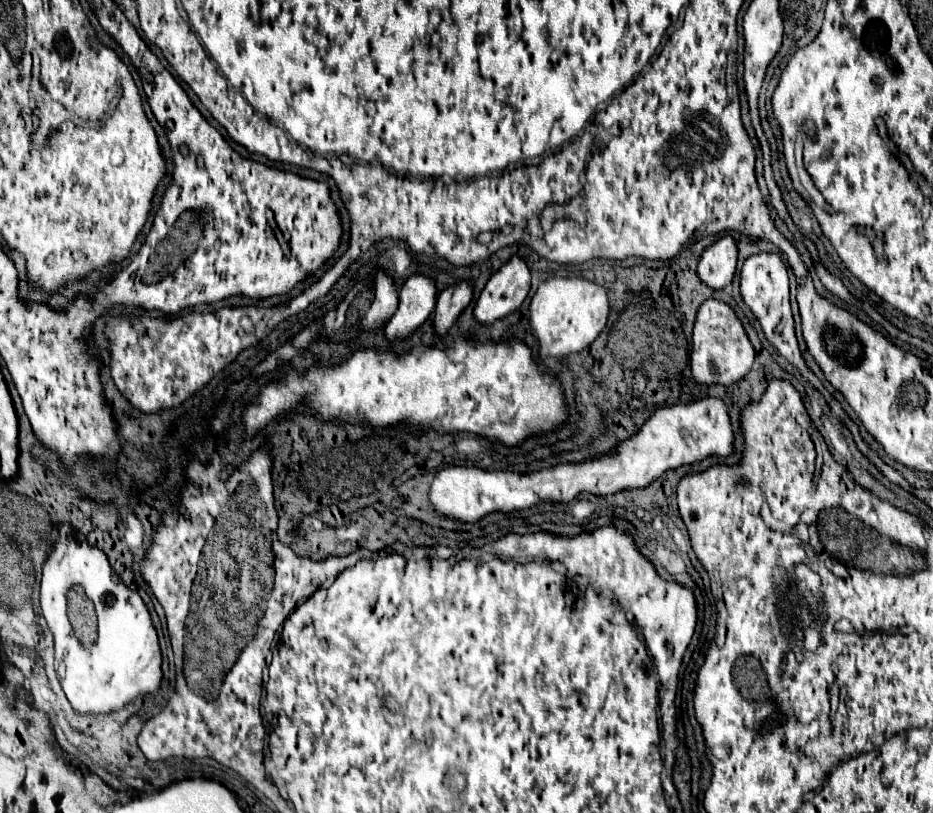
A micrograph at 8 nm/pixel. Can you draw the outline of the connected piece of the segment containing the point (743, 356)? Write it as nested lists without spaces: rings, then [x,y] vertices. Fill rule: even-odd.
[[[708,298],[698,306],[694,320],[694,338],[690,366],[698,384],[722,384],[730,386],[744,378],[754,364],[754,346],[734,310],[720,298]],[[720,320],[720,322],[718,322]],[[728,334],[728,336],[726,336]]]

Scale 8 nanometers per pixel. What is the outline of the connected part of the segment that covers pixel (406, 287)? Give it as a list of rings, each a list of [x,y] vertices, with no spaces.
[[[426,274],[408,276],[402,282],[398,308],[386,324],[386,340],[396,344],[412,334],[432,314],[436,292],[436,282]]]

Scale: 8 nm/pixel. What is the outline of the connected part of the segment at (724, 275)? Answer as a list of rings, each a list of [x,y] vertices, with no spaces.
[[[724,236],[704,250],[698,262],[698,276],[704,284],[718,290],[732,282],[736,272],[738,246],[732,236]]]

